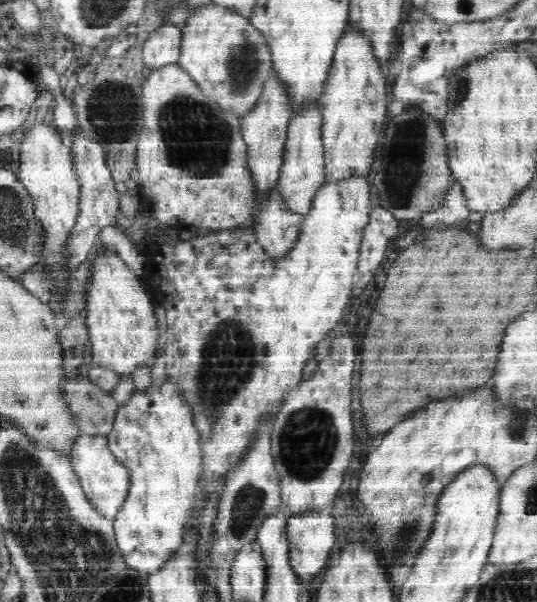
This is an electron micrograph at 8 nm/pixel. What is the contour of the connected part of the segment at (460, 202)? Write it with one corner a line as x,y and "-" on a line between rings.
453,181
445,196
445,205
436,209
433,213
425,213
420,217
420,225
443,223
455,223
463,217
468,217
471,211
466,200
466,192
458,181

